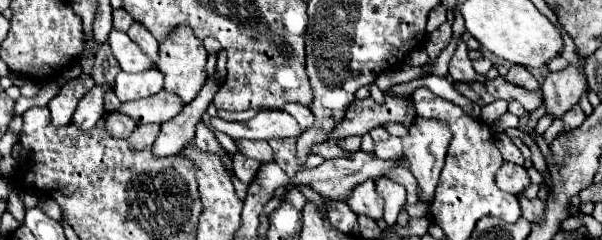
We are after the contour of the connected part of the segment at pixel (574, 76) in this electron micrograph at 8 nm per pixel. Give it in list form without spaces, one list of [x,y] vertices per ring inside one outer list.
[[[570,66],[556,74],[548,74],[542,84],[546,114],[552,118],[562,118],[574,104],[578,104],[584,88],[586,76],[580,74],[576,66]]]

